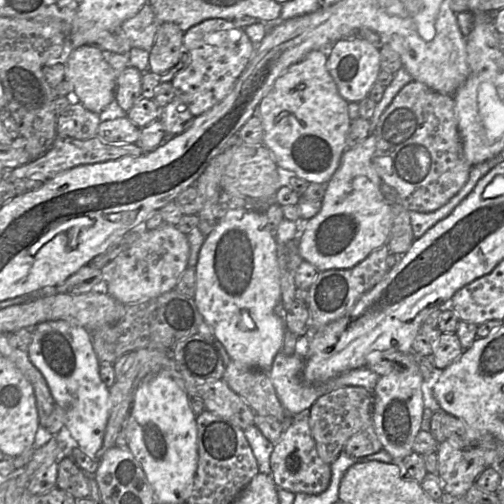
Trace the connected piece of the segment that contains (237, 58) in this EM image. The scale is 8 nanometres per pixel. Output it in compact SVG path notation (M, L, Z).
M207 19L183 35L183 69L171 80L175 97L197 117L223 100L250 62L254 46L244 29L224 19Z

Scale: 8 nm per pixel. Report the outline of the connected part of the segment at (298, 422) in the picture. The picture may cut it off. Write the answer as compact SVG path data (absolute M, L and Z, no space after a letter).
M309 414L288 416L284 432L271 453L270 467L275 485L294 494L320 494L328 488L331 466L325 463L317 452L309 425Z

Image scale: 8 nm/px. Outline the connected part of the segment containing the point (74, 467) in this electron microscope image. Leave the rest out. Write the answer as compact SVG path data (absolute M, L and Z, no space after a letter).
M70 456L60 457L56 487L71 494L75 499L89 498L90 486L82 469Z

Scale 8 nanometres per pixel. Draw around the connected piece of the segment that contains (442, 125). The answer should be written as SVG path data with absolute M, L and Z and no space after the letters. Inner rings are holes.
M412 80L394 97L382 113L376 129L374 165L382 180L399 196L408 211L433 212L446 204L467 183L473 167L465 158L453 96L439 93L426 84Z

